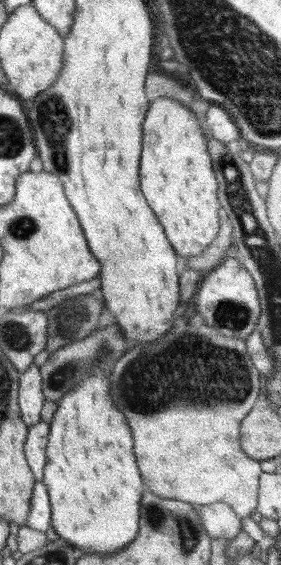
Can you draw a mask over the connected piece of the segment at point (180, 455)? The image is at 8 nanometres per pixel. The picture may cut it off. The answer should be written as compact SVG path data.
M174 324L156 341L150 341L149 345L137 342L115 363L113 373L108 373L110 398L131 428L134 454L144 485L159 497L197 507L224 501L241 520L250 517L258 504L263 470L259 461L251 459L242 450L240 425L261 393L261 377L251 362L245 340L225 337L207 324L200 327L177 327Z

